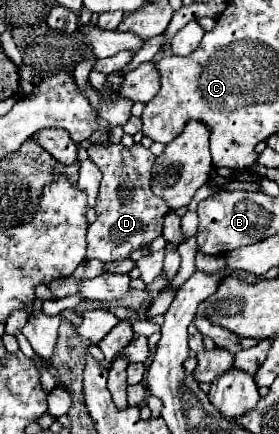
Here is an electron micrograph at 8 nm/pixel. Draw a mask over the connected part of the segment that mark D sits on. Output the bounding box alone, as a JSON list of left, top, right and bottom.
[87,143,169,263]

